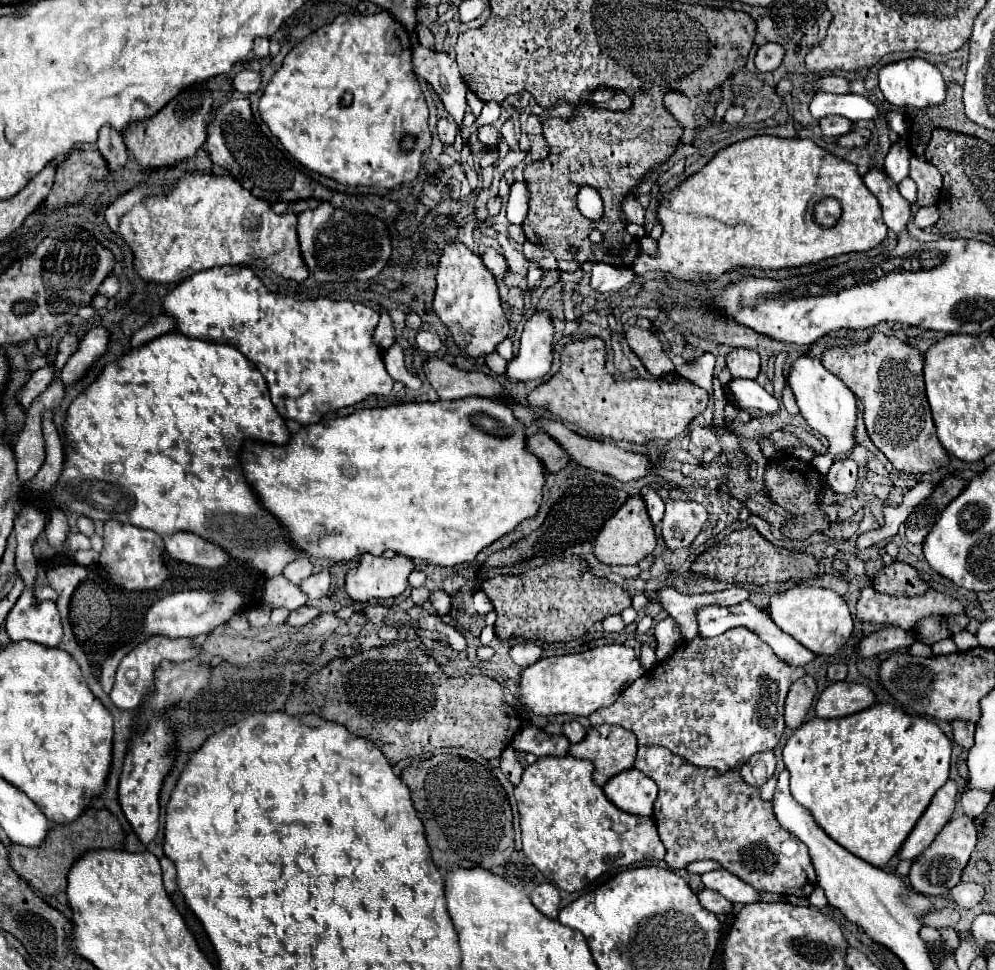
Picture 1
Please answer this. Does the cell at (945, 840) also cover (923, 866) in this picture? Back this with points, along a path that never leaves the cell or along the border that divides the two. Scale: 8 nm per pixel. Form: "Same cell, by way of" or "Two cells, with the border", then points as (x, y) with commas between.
Same cell, by way of (931, 854)

